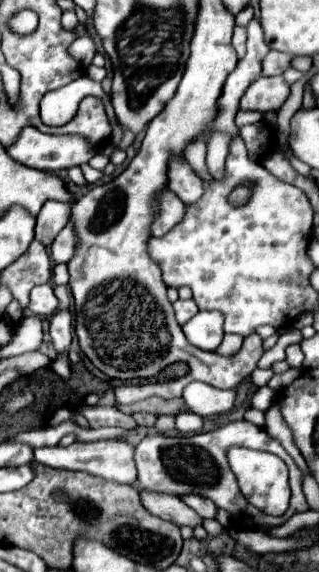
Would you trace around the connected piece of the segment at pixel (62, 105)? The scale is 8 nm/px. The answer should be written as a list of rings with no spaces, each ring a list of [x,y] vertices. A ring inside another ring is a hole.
[[[81,76],[81,78],[73,80],[71,84],[59,88],[59,90],[49,92],[41,100],[41,120],[43,120],[43,124],[47,124],[47,126],[63,126],[63,124],[67,124],[69,120],[73,120],[79,102],[85,96],[91,94],[91,96],[97,96],[97,98],[103,100],[107,116],[113,127],[110,142],[117,146],[123,133],[117,123],[109,94],[101,88],[99,82],[93,82],[89,76]],[[81,78],[87,78],[87,80],[81,80]]]

